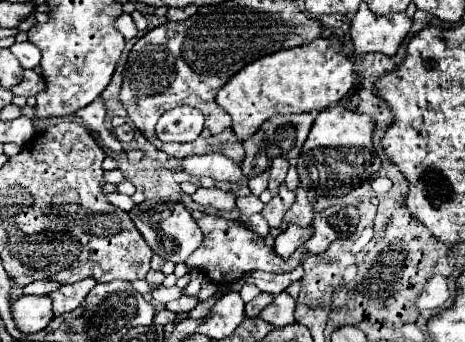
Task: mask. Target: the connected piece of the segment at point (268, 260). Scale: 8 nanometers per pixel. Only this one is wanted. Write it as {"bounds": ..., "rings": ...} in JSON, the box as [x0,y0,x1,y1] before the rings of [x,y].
{"bounds":[186,217,306,285],"rings":[[[202,217],[198,219],[198,225],[204,233],[204,241],[202,245],[186,259],[186,265],[190,269],[198,269],[202,271],[210,281],[222,285],[222,283],[232,283],[240,277],[244,277],[250,271],[266,271],[266,273],[286,273],[292,271],[296,265],[300,265],[304,261],[304,253],[306,249],[298,249],[294,251],[294,255],[288,261],[278,259],[278,255],[274,253],[274,249],[264,245],[264,239],[260,235],[256,235],[254,231],[242,227],[236,221],[228,221],[222,217]]]}

